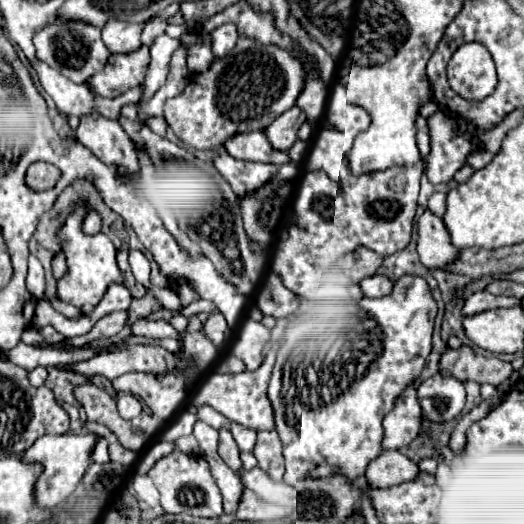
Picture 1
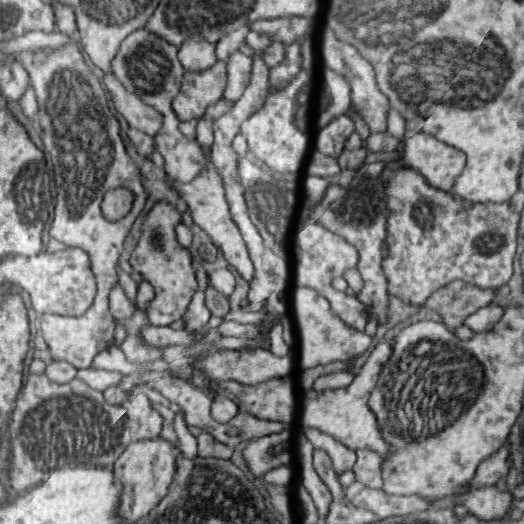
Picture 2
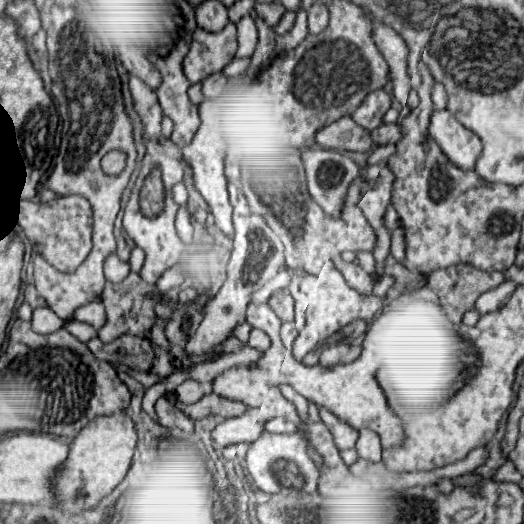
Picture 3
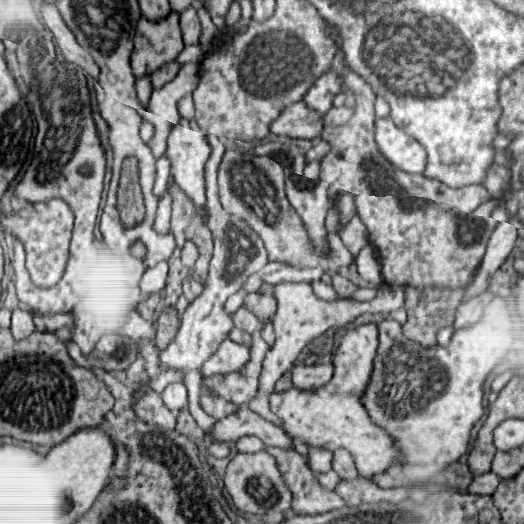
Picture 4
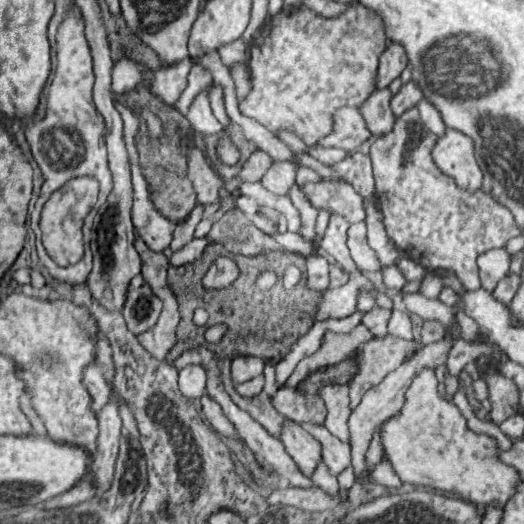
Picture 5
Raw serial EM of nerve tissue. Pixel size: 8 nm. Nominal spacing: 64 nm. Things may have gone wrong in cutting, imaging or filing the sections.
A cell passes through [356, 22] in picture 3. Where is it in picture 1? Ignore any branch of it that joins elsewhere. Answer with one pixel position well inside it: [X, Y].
[253, 86]

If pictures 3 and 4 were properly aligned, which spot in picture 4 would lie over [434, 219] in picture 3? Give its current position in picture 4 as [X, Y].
[402, 236]

